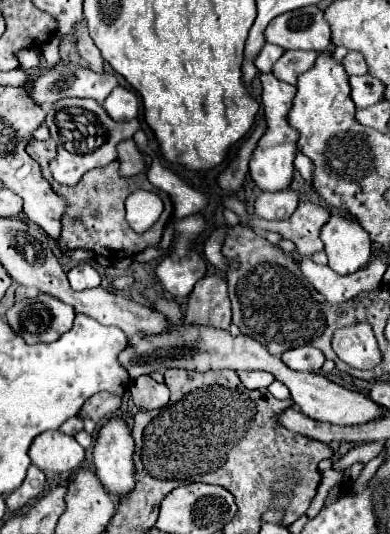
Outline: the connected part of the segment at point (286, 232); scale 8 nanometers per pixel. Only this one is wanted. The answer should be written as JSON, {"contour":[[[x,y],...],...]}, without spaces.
{"contour":[[[222,194],[222,205],[232,209],[238,215],[240,223],[246,223],[256,231],[274,231],[280,233],[284,239],[294,241],[296,253],[300,257],[310,257],[312,253],[324,249],[320,241],[320,227],[328,221],[330,213],[318,203],[312,201],[300,203],[292,213],[292,217],[284,221],[266,221],[252,213],[246,213],[246,205],[232,195]]]}

